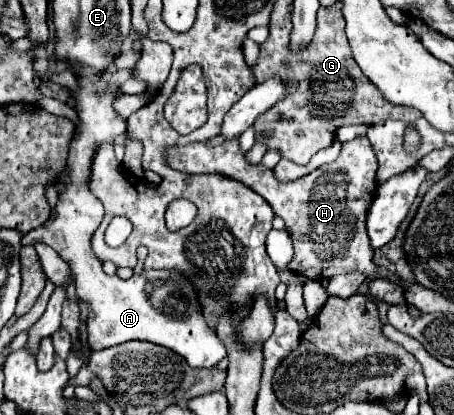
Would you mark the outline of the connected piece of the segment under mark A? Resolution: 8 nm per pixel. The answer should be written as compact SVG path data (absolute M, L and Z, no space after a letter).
M75 67L79 73L81 89L71 93L77 99L77 113L81 125L77 127L77 139L71 141L69 149L69 181L67 191L59 195L57 201L57 219L47 227L39 227L27 235L23 235L21 245L35 245L37 241L47 243L53 247L73 269L77 295L83 299L91 313L87 319L89 331L89 345L93 351L101 351L131 339L151 341L163 345L189 361L191 367L213 367L223 357L227 357L225 345L219 337L207 327L195 291L191 283L179 271L165 271L165 269L145 269L139 275L123 281L117 275L105 275L101 269L101 261L93 255L89 239L91 233L99 227L103 219L103 205L95 201L93 193L87 189L89 165L91 157L101 141L113 141L115 137L123 135L127 123L117 117L111 103L121 93L119 85L101 83L99 71Z

